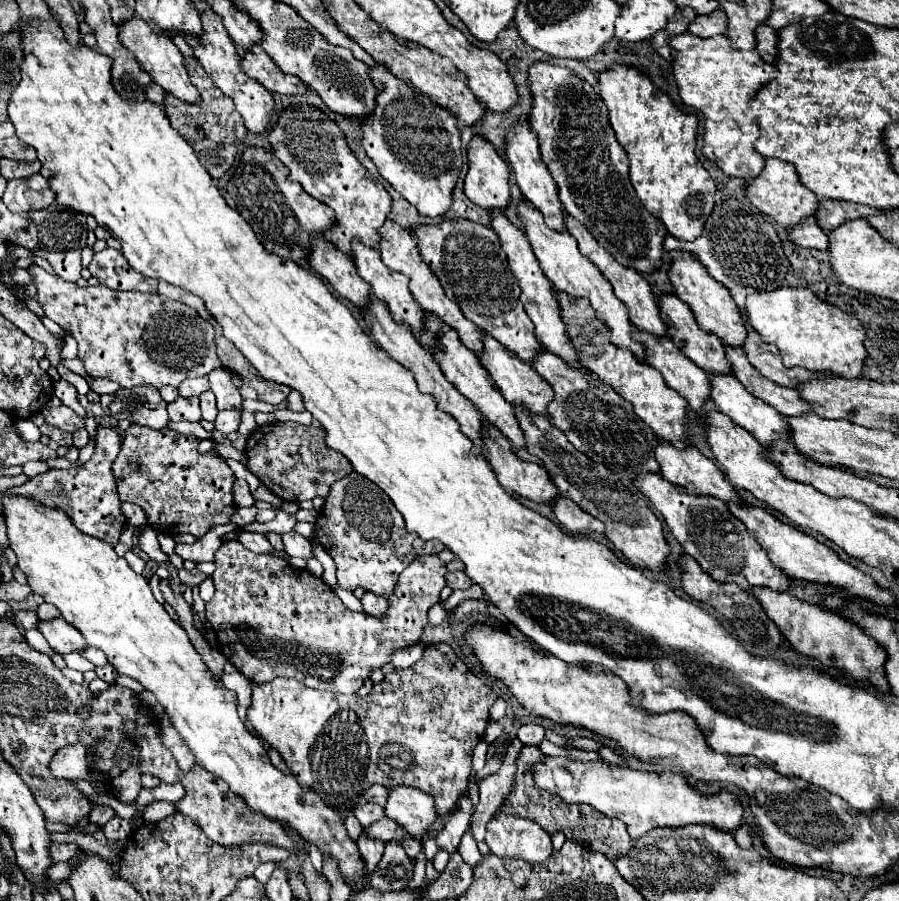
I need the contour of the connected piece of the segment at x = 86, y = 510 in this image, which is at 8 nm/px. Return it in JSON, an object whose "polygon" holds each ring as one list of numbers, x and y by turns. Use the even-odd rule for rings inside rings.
{"polygon":[[98,427,96,431,96,449,94,455,88,463,84,465,74,465,70,469,48,469,46,473,40,473,32,479,28,479,24,485,12,487,6,491,6,495,20,495,20,497,30,497,38,501,44,507,52,509,62,509,72,523,82,531,92,537,104,539,112,545,118,543,122,527,124,527,124,515,120,509,120,497,116,491,116,479,112,473,112,463,120,451,120,435,114,429],[94,513,106,513,104,517,94,515]]}

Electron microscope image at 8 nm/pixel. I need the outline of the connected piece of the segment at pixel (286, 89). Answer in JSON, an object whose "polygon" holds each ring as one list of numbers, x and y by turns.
{"polygon":[[256,47,256,55,242,55,242,69,272,95,304,95,308,91,300,79,282,73,262,47]]}

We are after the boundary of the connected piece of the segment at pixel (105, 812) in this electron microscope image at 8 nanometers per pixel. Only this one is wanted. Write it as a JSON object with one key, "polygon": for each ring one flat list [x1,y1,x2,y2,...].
{"polygon":[[106,805,106,807,94,807,94,809,90,811,90,821,92,821,92,823,98,823,98,825,106,825,114,815,116,815,114,809,110,809,108,805]]}

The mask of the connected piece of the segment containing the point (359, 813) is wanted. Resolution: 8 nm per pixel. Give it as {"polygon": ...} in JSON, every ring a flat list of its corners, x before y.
{"polygon":[[358,803,354,815,362,827,368,827,368,823,374,823,376,819,384,817,384,807,376,807,374,803]]}

